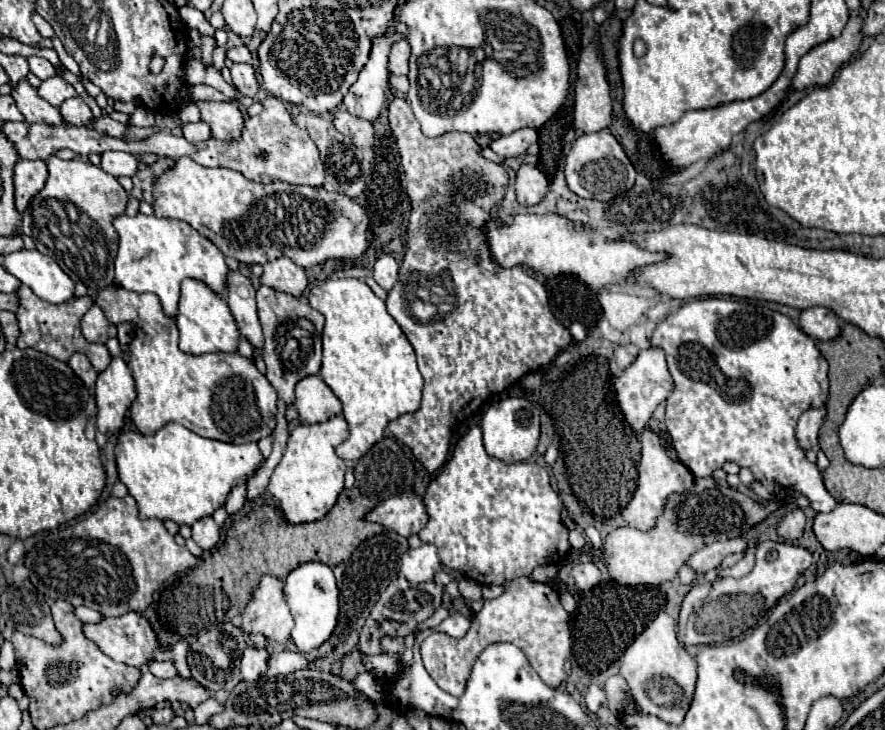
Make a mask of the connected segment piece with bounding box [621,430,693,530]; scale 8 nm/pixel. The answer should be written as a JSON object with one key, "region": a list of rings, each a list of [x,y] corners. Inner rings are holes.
{"region":[[[645,430],[641,434],[641,462],[637,464],[637,472],[639,472],[639,482],[637,482],[637,490],[631,498],[631,502],[625,506],[625,510],[621,512],[623,518],[633,526],[633,528],[653,528],[657,516],[661,514],[661,508],[667,500],[669,494],[673,492],[685,492],[687,488],[691,488],[693,484],[693,476],[691,472],[677,460],[671,460],[665,452],[665,448],[659,444],[657,434],[653,434],[651,430]]]}

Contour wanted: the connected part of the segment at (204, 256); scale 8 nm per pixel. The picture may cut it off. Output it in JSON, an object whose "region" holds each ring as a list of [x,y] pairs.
{"region":[[[117,216],[113,226],[119,234],[119,248],[115,258],[115,280],[121,288],[133,292],[157,294],[167,316],[177,314],[179,284],[183,278],[197,278],[211,290],[221,294],[225,290],[227,264],[221,250],[183,220],[157,218],[157,216]]]}

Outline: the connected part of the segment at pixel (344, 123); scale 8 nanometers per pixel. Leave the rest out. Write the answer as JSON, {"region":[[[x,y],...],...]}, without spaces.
{"region":[[[337,110],[333,112],[333,126],[349,136],[353,140],[355,146],[363,148],[363,146],[373,146],[375,142],[375,132],[373,132],[373,126],[365,120],[365,118],[357,118],[357,116],[351,116],[347,110]]]}

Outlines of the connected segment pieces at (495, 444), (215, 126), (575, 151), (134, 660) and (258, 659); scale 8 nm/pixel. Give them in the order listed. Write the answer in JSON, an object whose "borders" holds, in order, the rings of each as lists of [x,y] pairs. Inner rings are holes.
{"borders":[[[[505,398],[489,404],[481,420],[483,430],[483,444],[489,456],[505,462],[515,464],[527,460],[537,446],[539,440],[539,410],[527,398]]],[[[195,102],[199,112],[201,112],[201,120],[205,124],[209,124],[211,128],[211,138],[215,140],[239,140],[243,134],[243,126],[245,126],[245,118],[243,112],[239,110],[237,102],[229,104],[229,102]]],[[[601,130],[593,134],[581,134],[573,142],[565,160],[565,180],[569,190],[581,198],[611,200],[635,184],[635,168],[613,134],[609,130]]],[[[127,612],[127,614],[117,616],[117,618],[103,618],[97,624],[83,624],[83,632],[107,656],[111,656],[117,662],[129,664],[129,666],[141,666],[141,664],[149,662],[153,656],[153,650],[157,648],[155,632],[151,630],[149,622],[143,616],[139,616],[137,612]]],[[[247,646],[243,650],[243,658],[241,658],[241,676],[243,676],[243,680],[247,680],[247,682],[257,680],[263,674],[265,666],[267,666],[267,658],[269,658],[269,654],[265,650],[257,650],[253,646]]]]}

